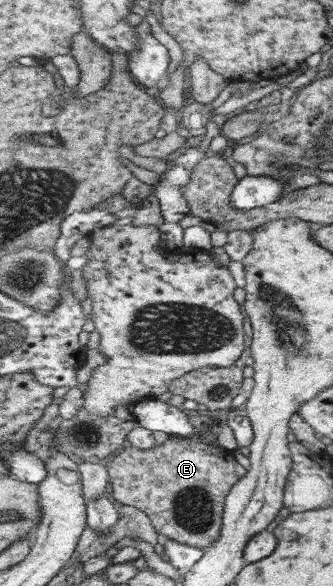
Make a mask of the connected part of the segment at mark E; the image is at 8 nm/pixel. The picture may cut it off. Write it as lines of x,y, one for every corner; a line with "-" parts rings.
191,436
172,437
151,450
139,451
134,446
123,450
111,458
106,467
111,476
110,496
119,505
131,505
141,509
152,520
159,535
175,539
177,543
187,543
191,547
207,549
215,543
223,527
226,497
236,483
247,474
247,469
235,459
232,451
226,451
217,444
207,444

